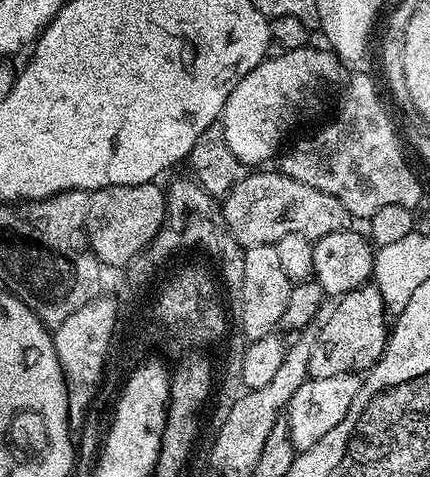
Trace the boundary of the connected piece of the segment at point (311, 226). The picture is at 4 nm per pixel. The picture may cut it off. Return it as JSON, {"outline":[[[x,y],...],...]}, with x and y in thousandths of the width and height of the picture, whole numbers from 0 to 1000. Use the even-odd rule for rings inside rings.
{"outline":[[[598,354],[586,361],[591,367],[572,365],[537,398],[523,403],[509,426],[516,461],[560,518],[642,514],[658,497],[667,497],[667,488],[698,488],[726,505],[772,484],[805,482],[809,468],[802,465],[814,465],[816,453],[786,417],[723,388],[705,388],[705,379],[656,367],[651,356],[616,356],[621,354]]]}

